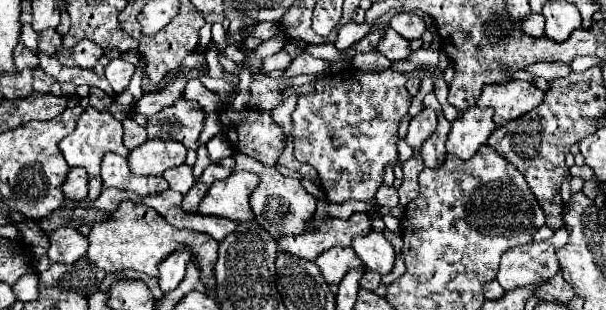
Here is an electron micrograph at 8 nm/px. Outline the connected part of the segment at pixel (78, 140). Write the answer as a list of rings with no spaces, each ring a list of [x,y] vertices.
[[[86,107],[86,109],[84,109],[84,113],[80,115],[80,119],[78,119],[78,123],[76,123],[76,129],[74,129],[68,137],[64,137],[64,139],[58,143],[58,147],[60,147],[64,159],[66,159],[66,163],[68,163],[70,167],[80,165],[80,167],[84,167],[84,169],[88,171],[90,191],[88,191],[88,197],[86,197],[87,201],[98,199],[98,195],[100,195],[100,191],[102,191],[100,161],[102,161],[104,153],[114,151],[114,153],[120,153],[120,155],[124,155],[124,157],[128,157],[128,153],[130,153],[130,151],[124,147],[124,143],[122,143],[122,123],[120,123],[118,119],[114,119],[108,109],[98,111],[98,109],[94,109],[94,107]]]

